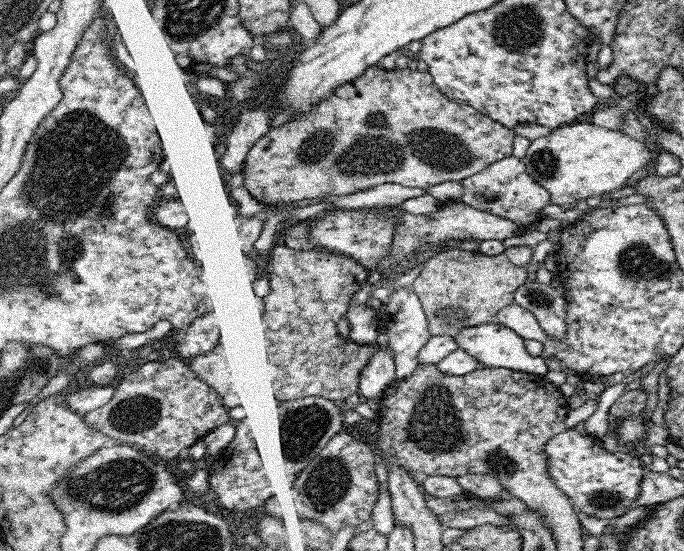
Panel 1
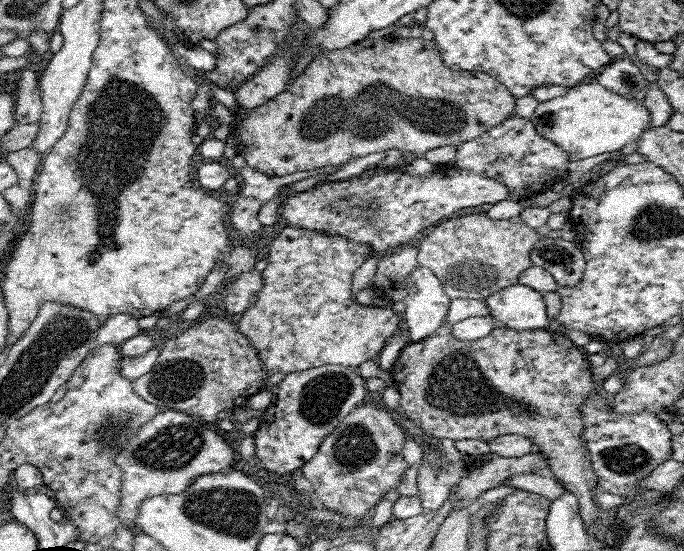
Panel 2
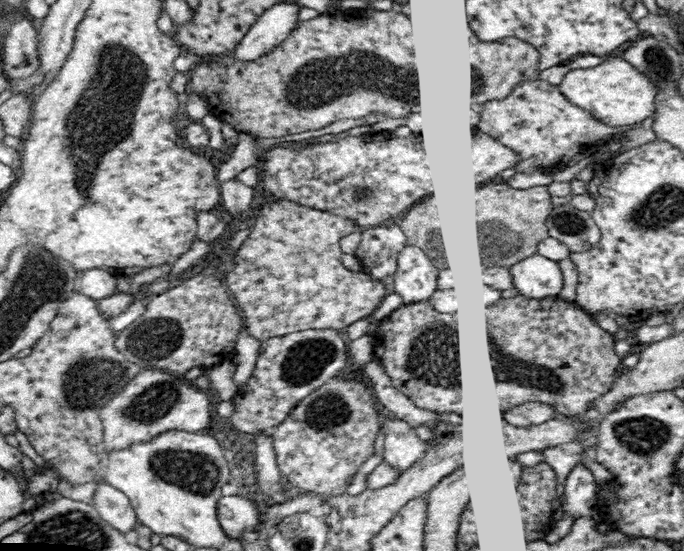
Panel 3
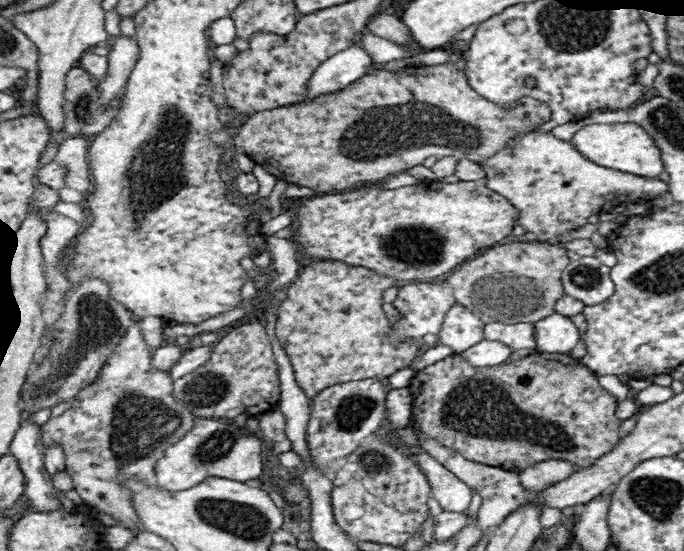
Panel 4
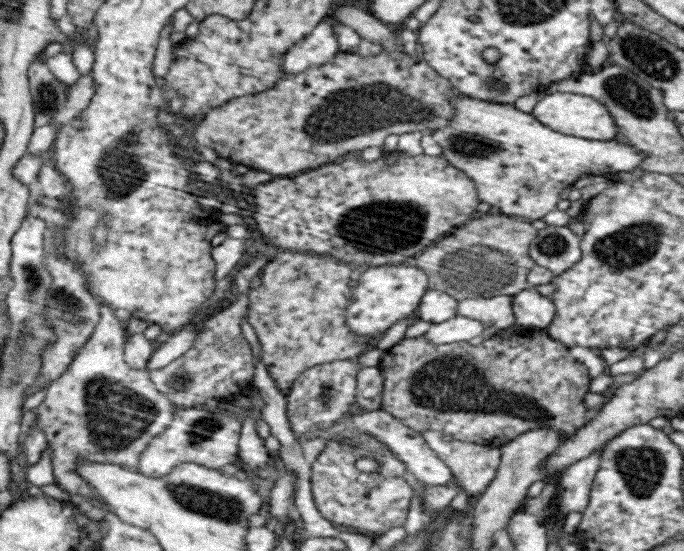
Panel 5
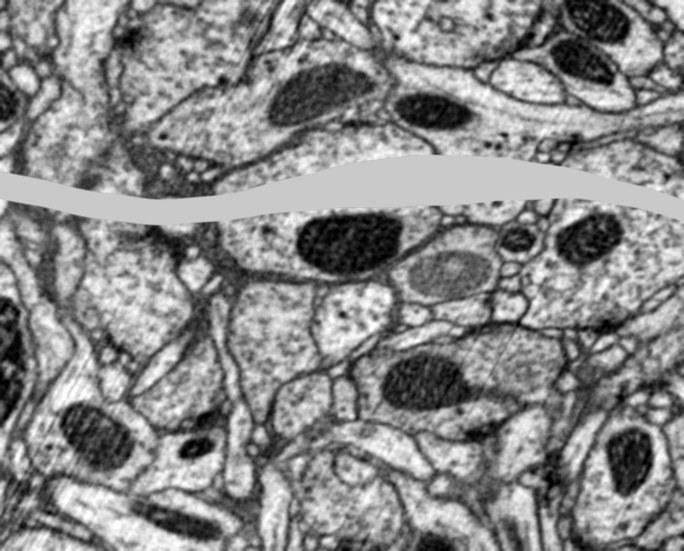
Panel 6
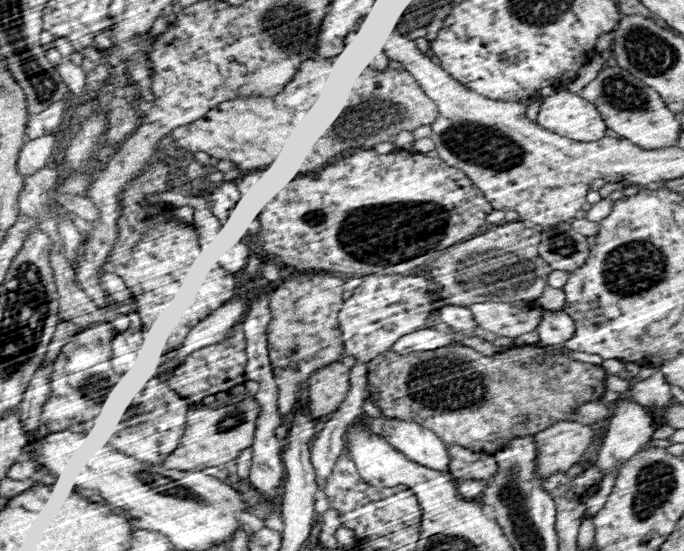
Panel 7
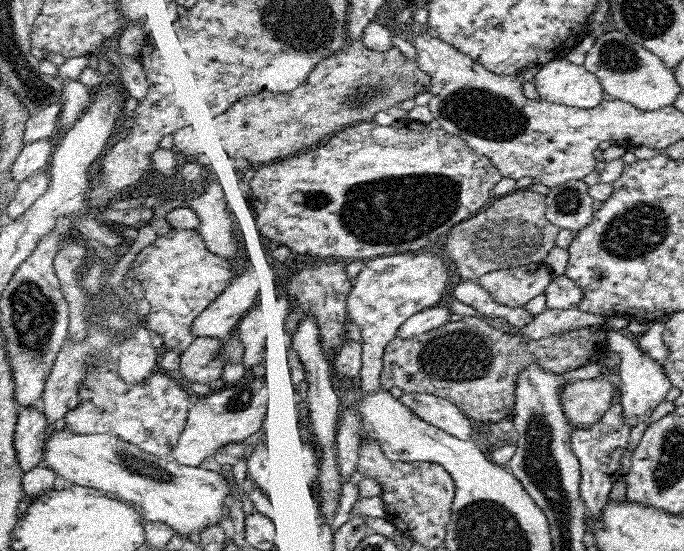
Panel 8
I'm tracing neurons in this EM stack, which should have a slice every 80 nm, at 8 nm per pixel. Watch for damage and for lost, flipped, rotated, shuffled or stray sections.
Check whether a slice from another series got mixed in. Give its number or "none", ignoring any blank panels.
none

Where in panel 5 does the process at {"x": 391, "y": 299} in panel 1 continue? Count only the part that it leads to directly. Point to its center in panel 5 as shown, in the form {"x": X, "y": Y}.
{"x": 434, "y": 307}

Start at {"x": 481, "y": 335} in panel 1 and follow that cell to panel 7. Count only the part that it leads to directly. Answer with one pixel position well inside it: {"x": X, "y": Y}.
{"x": 556, "y": 328}

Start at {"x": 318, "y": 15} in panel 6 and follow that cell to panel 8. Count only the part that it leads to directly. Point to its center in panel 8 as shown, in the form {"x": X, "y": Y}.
{"x": 552, "y": 143}

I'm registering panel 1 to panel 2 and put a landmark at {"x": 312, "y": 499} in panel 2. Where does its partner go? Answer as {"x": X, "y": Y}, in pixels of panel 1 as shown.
{"x": 274, "y": 535}

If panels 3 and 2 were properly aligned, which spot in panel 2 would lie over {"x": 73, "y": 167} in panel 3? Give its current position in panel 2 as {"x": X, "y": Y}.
{"x": 93, "y": 211}

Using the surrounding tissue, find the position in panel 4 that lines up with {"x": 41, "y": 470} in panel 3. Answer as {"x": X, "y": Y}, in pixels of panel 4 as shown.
{"x": 86, "y": 521}

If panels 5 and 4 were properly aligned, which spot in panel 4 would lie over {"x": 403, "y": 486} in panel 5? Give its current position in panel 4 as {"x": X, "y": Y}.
{"x": 424, "y": 507}

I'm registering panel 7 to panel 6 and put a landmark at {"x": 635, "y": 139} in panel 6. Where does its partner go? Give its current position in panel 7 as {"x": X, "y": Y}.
{"x": 682, "y": 182}

